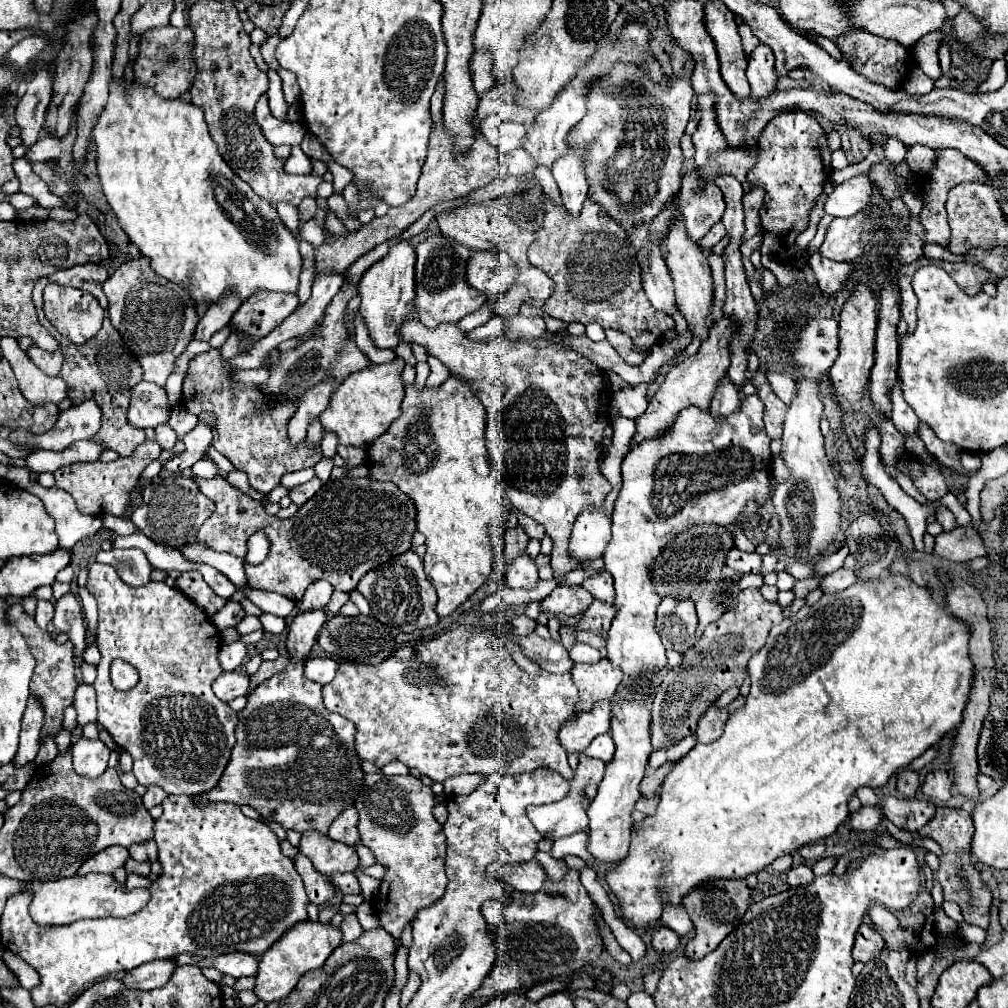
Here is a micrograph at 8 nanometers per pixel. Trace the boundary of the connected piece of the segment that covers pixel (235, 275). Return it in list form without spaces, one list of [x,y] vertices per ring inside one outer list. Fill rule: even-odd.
[[[125,76],[123,78],[111,78],[109,80],[109,100],[97,118],[97,126],[91,132],[91,140],[95,142],[97,172],[99,172],[99,178],[103,184],[105,198],[109,202],[109,206],[113,208],[113,212],[115,212],[119,224],[123,226],[125,234],[139,248],[139,252],[143,256],[151,258],[151,268],[155,270],[155,274],[159,274],[171,282],[187,284],[195,304],[201,304],[207,300],[215,302],[225,294],[225,290],[235,290],[241,300],[249,298],[251,292],[255,292],[257,288],[275,290],[275,292],[295,292],[297,290],[299,272],[301,272],[301,256],[299,256],[295,236],[291,232],[287,232],[287,228],[281,224],[275,208],[271,204],[267,204],[263,198],[255,196],[255,192],[251,192],[251,186],[247,182],[239,180],[239,176],[235,176],[235,172],[231,172],[231,168],[219,156],[219,150],[207,132],[207,124],[203,120],[203,110],[199,106],[185,102],[181,98],[165,100],[153,88],[147,88],[145,84],[139,84],[137,80],[127,80]]]

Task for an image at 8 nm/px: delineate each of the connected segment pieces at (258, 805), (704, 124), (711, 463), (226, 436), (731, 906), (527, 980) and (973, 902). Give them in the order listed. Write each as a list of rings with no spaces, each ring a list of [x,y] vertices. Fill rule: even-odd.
[[[307,610],[299,612],[293,622],[289,624],[289,636],[287,636],[287,648],[291,658],[295,658],[295,664],[289,664],[283,672],[271,676],[269,680],[261,682],[249,696],[247,706],[239,712],[239,722],[235,728],[237,742],[233,746],[229,764],[217,782],[217,786],[201,794],[199,806],[213,804],[213,802],[233,802],[237,806],[249,804],[255,808],[261,816],[265,816],[271,822],[281,824],[285,830],[295,830],[299,834],[305,834],[309,830],[317,830],[321,834],[327,834],[331,822],[337,818],[337,814],[345,806],[353,806],[355,796],[361,790],[363,782],[363,770],[361,760],[355,756],[355,726],[345,720],[339,714],[331,714],[325,710],[321,700],[321,686],[303,678],[303,658],[309,654],[319,630],[327,622],[327,612],[323,610]]]
[[[713,92],[699,94],[697,102],[699,102],[699,110],[701,110],[701,120],[693,134],[693,146],[695,146],[695,162],[697,162],[697,166],[703,166],[709,162],[711,156],[727,150],[729,144],[717,124],[715,94]]]
[[[747,396],[731,416],[715,416],[711,410],[687,406],[667,432],[643,440],[625,456],[623,488],[613,508],[613,538],[603,554],[605,568],[615,580],[619,610],[609,630],[607,658],[623,670],[623,686],[633,688],[645,670],[659,672],[667,666],[665,648],[655,630],[655,610],[661,598],[651,586],[651,560],[675,532],[683,532],[691,524],[741,522],[745,530],[755,530],[761,514],[745,518],[743,510],[753,500],[761,508],[771,498],[773,456],[769,444],[763,428],[763,402],[757,396]]]
[[[215,348],[195,356],[189,362],[189,370],[183,380],[183,404],[185,410],[191,414],[209,410],[217,416],[219,434],[217,438],[213,438],[211,446],[225,458],[229,458],[229,462],[237,470],[243,470],[249,476],[251,488],[255,488],[261,494],[267,494],[281,484],[283,474],[313,468],[323,458],[323,454],[319,446],[309,444],[307,438],[297,446],[289,442],[287,424],[295,414],[293,400],[277,400],[271,408],[267,404],[269,396],[263,394],[263,390],[257,384],[241,384],[235,372],[237,368],[227,366],[223,356]]]
[[[713,878],[699,884],[693,892],[683,896],[683,906],[687,908],[693,924],[695,924],[695,936],[685,946],[685,956],[691,960],[701,960],[709,952],[713,952],[721,940],[739,926],[739,920],[743,918],[745,910],[749,908],[749,888],[743,878]]]
[[[569,870],[561,882],[545,880],[539,892],[513,892],[511,898],[513,902],[509,902],[503,912],[507,928],[503,948],[499,948],[495,968],[483,980],[475,998],[499,998],[515,990],[527,990],[555,976],[579,970],[601,956],[603,942],[595,918],[597,906],[579,882],[575,870]]]
[[[937,806],[937,812],[931,822],[927,822],[917,834],[923,838],[933,838],[941,846],[941,856],[939,856],[939,868],[933,872],[935,878],[939,880],[945,900],[957,902],[963,918],[967,924],[979,926],[983,930],[989,928],[989,908],[993,900],[993,892],[985,886],[985,882],[979,876],[979,870],[971,862],[971,842],[973,842],[973,818],[969,812],[963,808],[951,808],[951,806]]]

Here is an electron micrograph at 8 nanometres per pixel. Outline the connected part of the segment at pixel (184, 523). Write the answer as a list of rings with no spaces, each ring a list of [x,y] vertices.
[[[157,476],[143,490],[143,502],[131,514],[131,522],[157,544],[179,548],[187,542],[193,542],[201,524],[211,516],[215,504],[203,496],[193,478],[181,476]]]

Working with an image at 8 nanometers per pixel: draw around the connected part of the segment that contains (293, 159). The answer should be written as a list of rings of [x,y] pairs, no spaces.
[[[291,146],[291,156],[287,158],[285,162],[285,168],[287,166],[295,166],[297,174],[309,174],[311,172],[311,164],[309,164],[309,158],[305,156],[305,152],[301,150],[301,146]]]

